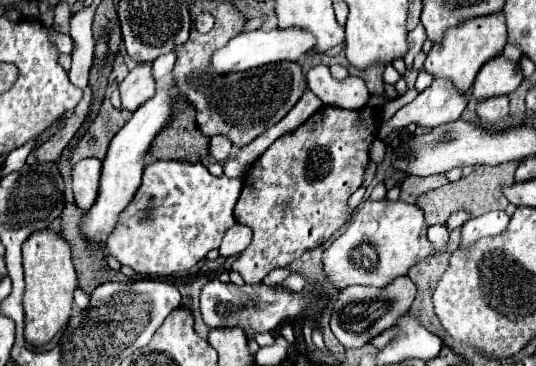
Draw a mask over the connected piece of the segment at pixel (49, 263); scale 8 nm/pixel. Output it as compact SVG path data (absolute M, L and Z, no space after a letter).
M37 230L23 244L23 268L25 268L25 338L35 344L47 344L69 320L73 312L73 292L77 288L77 274L71 262L71 246L67 240L49 230Z

